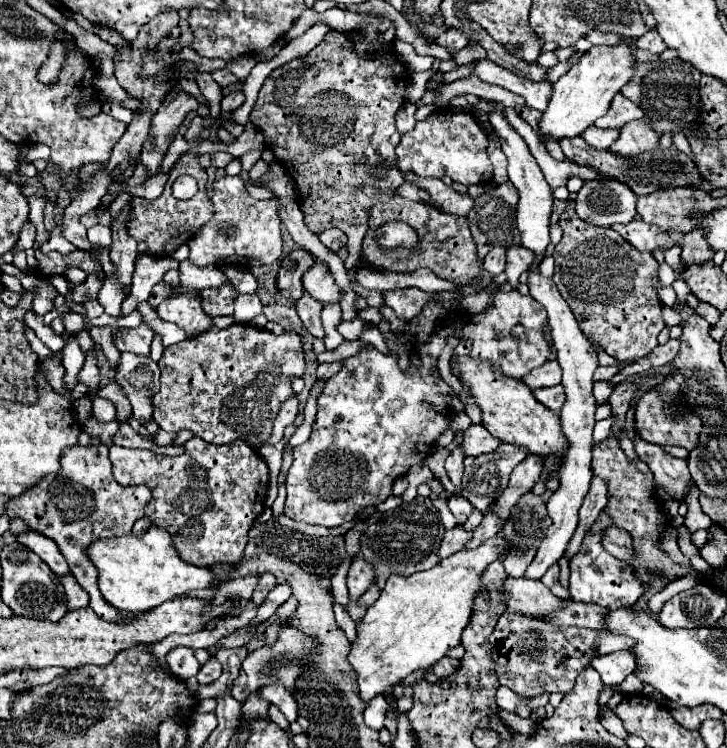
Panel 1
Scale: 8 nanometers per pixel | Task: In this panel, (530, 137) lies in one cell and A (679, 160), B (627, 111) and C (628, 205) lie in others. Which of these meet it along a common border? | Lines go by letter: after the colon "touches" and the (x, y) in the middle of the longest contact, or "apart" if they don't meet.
A: touches (586, 165)
B: apart
C: touches (592, 179)

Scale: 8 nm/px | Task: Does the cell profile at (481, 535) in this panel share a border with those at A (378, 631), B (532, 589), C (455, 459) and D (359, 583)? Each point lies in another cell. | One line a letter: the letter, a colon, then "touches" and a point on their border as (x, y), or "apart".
A: touches (483, 541)
B: apart
C: apart
D: apart

